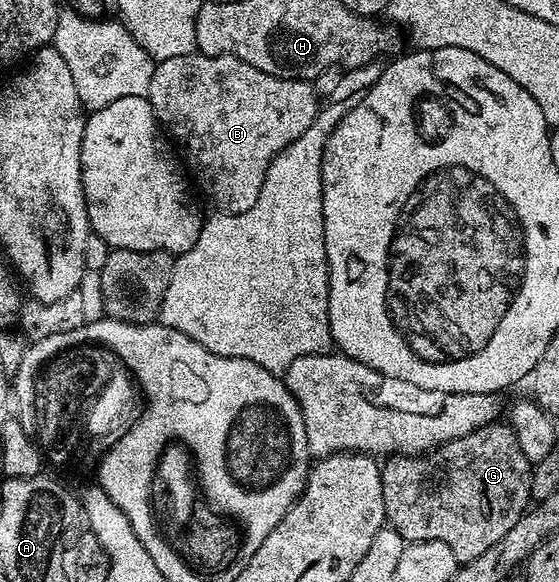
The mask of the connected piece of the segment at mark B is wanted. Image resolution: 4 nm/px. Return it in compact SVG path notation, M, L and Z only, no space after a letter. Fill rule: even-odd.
M196 52L158 63L145 97L160 127L170 135L181 154L183 149L182 157L185 162L187 157L186 165L189 170L191 165L190 173L193 178L195 173L200 188L211 197L215 208L228 214L240 214L257 204L271 161L315 122L321 109L321 100L313 92L310 81L278 78L232 54L209 56Z

